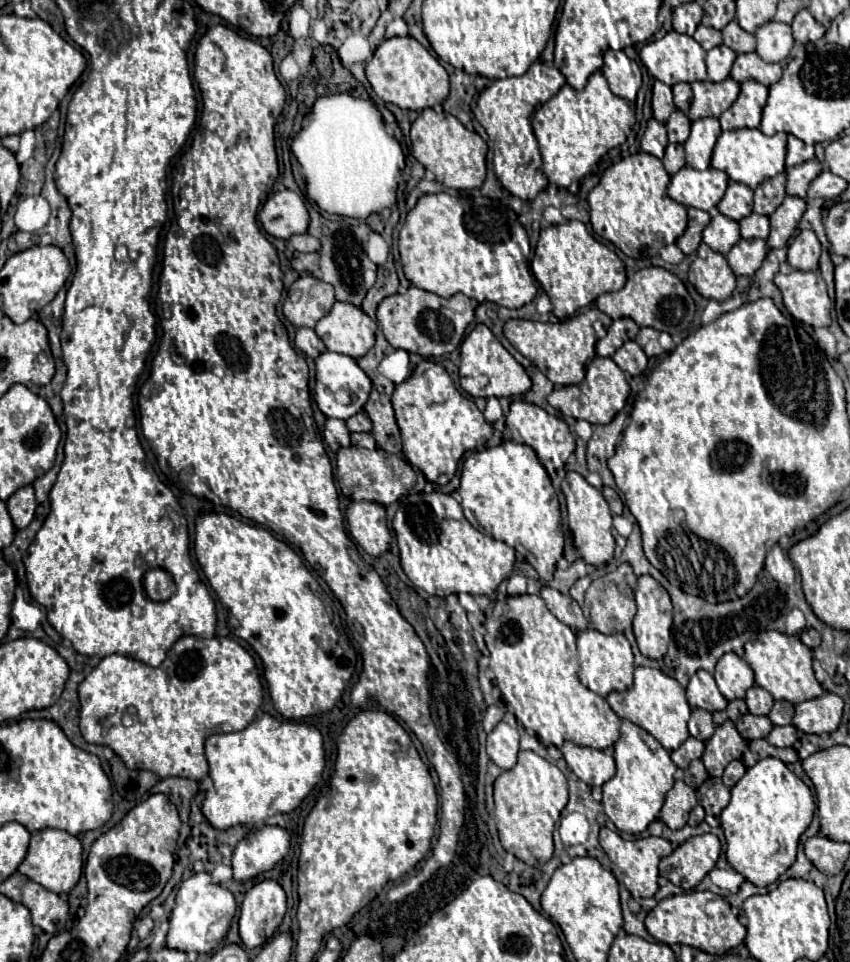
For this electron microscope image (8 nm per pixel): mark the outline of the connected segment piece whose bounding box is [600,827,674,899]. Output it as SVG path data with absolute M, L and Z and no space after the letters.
M602 827L600 829L600 845L606 851L606 855L610 857L610 861L614 865L618 865L620 871L624 873L624 885L632 893L634 899L654 897L654 893L658 891L658 863L660 863L660 859L668 857L674 851L670 841L666 841L662 837L644 837L644 839L624 841L616 831Z

